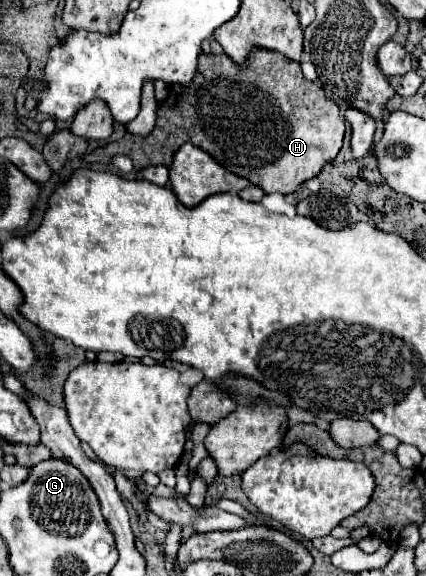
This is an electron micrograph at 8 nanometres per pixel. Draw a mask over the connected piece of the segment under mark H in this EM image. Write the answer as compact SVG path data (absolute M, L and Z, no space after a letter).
M257 49L251 53L245 67L235 65L225 53L223 55L199 55L199 69L195 81L187 87L171 85L169 95L157 107L157 123L155 129L147 137L125 135L117 143L105 143L91 151L87 151L87 163L111 163L115 155L127 155L137 169L145 169L151 165L165 165L169 167L177 149L191 141L193 145L203 147L215 161L219 161L227 171L249 179L253 185L261 187L265 193L295 193L295 189L319 175L319 171L331 163L341 145L345 135L345 123L339 117L339 107L323 97L323 89L319 81L307 81L301 73L299 63L291 63L287 57L275 51Z

